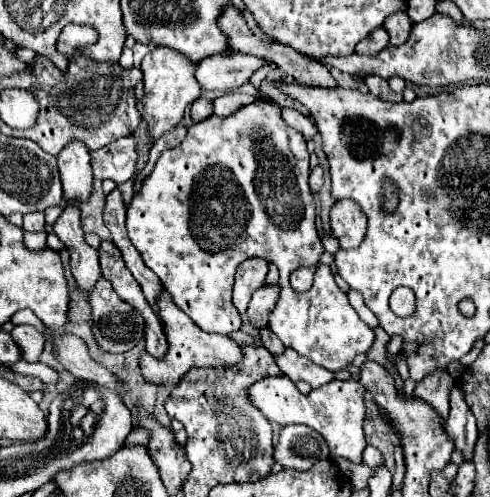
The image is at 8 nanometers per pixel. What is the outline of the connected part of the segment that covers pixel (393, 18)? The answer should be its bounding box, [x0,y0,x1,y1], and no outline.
[384,13,412,45]

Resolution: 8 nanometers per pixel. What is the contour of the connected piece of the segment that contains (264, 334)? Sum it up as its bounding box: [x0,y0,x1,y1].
[260,327,286,355]

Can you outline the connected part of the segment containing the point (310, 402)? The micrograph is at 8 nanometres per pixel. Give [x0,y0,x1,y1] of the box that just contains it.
[248,377,366,463]

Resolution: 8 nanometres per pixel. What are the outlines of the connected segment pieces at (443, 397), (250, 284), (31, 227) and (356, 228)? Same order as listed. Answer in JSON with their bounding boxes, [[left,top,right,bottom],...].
[[412,369,454,419],[234,259,268,315],[24,213,44,233],[330,201,366,249]]

